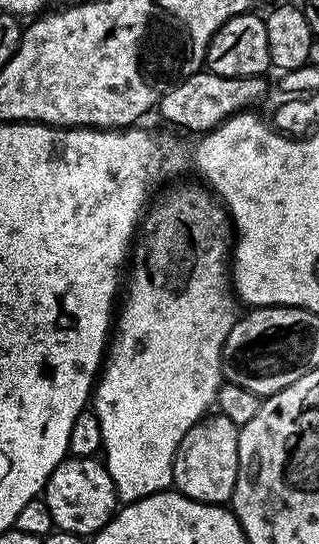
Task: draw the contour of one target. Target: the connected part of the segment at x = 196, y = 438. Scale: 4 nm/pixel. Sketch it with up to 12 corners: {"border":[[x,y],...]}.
{"border":[[208,413],[181,440],[174,489],[209,506],[237,484],[239,431]]}

